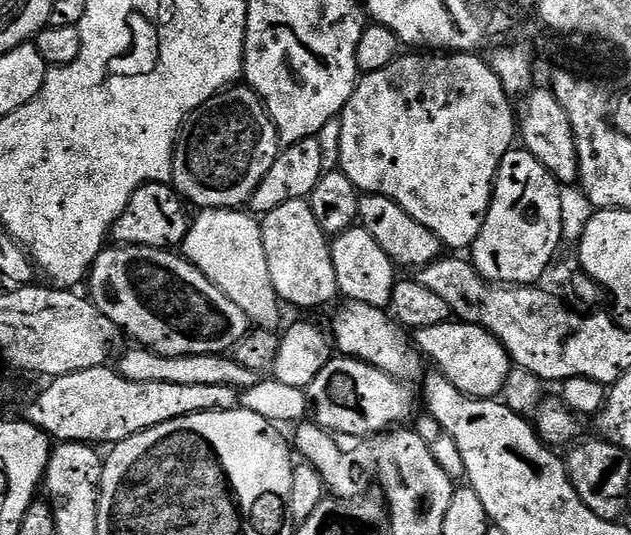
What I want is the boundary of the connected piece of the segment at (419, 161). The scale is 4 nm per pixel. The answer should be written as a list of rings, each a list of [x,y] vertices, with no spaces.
[[[472,52],[405,53],[386,68],[373,74],[363,75],[357,81],[356,90],[350,96],[343,114],[338,119],[338,127],[340,126],[340,162],[338,162],[338,166],[355,184],[356,189],[364,194],[381,194],[394,200],[402,209],[410,212],[410,216],[414,216],[414,220],[418,220],[418,224],[426,224],[426,228],[430,228],[430,232],[434,232],[434,236],[438,236],[441,244],[447,249],[449,246],[452,249],[449,251],[452,252],[467,251],[474,244],[474,240],[478,240],[478,232],[482,232],[486,212],[492,203],[492,186],[496,182],[498,164],[502,164],[502,156],[506,156],[506,152],[513,149],[518,138],[518,114],[515,109],[512,111],[513,99],[502,88],[502,80],[498,80],[491,65],[485,59],[483,62],[482,59],[476,57],[480,56]]]

